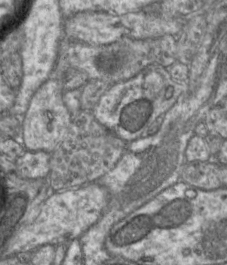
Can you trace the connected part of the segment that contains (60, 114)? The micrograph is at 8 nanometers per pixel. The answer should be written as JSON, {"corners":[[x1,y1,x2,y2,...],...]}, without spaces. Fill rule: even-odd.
{"corners":[[51,76,33,95,22,119,23,146,29,151,43,150,52,153,66,137,73,116,63,101,62,76]]}

